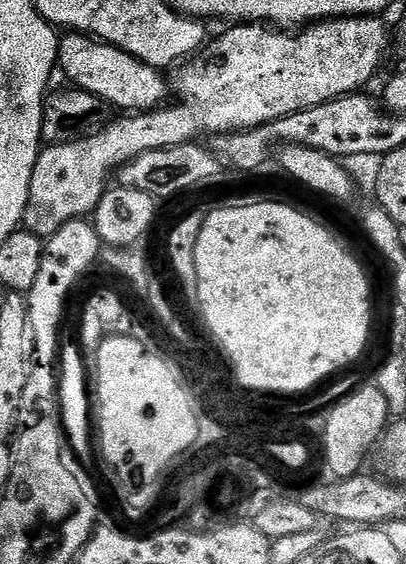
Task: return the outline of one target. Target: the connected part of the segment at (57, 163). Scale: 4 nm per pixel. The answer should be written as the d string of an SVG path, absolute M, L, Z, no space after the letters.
M344 16L315 22L304 27L300 36L291 36L295 34L287 30L272 30L259 22L239 22L228 28L231 29L215 45L210 45L211 57L207 61L195 58L180 63L170 73L170 91L179 99L172 108L160 106L152 108L150 112L123 114L120 120L119 117L112 119L110 124L89 136L64 144L48 144L40 151L33 166L27 213L23 215L26 231L40 238L50 238L70 220L90 217L104 192L108 191L107 179L110 176L112 179L116 170L141 154L198 141L202 132L226 134L259 128L262 124L272 124L274 120L289 114L321 106L339 96L358 93L366 89L363 87L374 78L387 52L387 28L375 16Z

